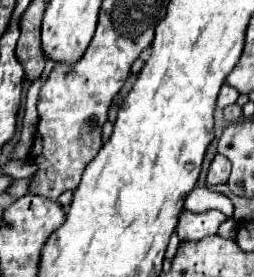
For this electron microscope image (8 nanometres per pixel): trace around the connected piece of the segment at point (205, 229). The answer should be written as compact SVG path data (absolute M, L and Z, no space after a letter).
M183 211L177 227L177 235L181 241L201 241L207 235L215 235L219 231L219 225L229 219L233 217L227 217L219 211L207 211L199 215L191 211Z

